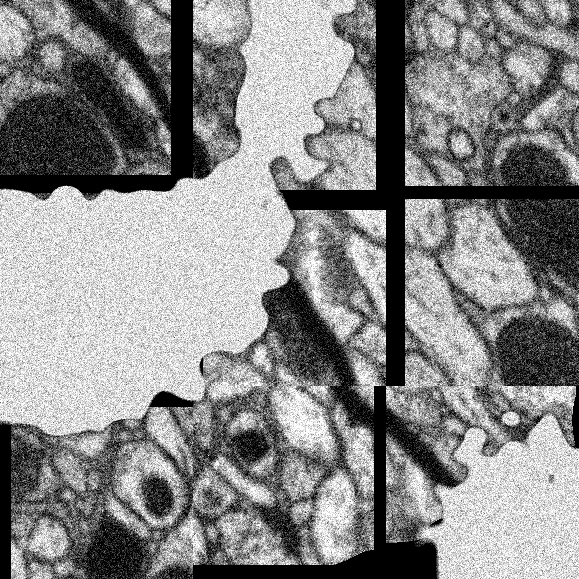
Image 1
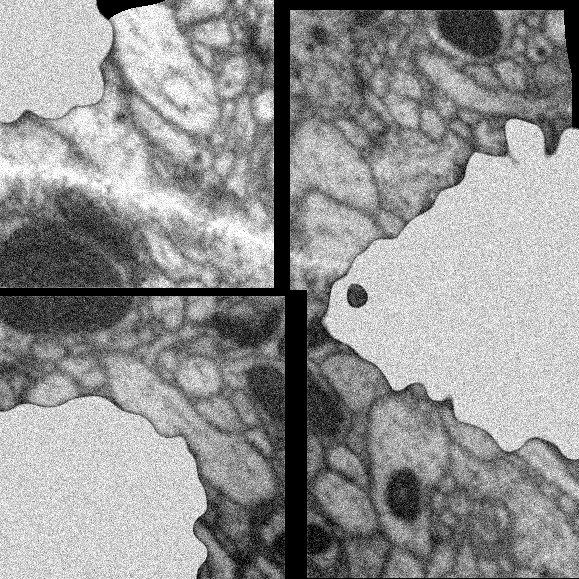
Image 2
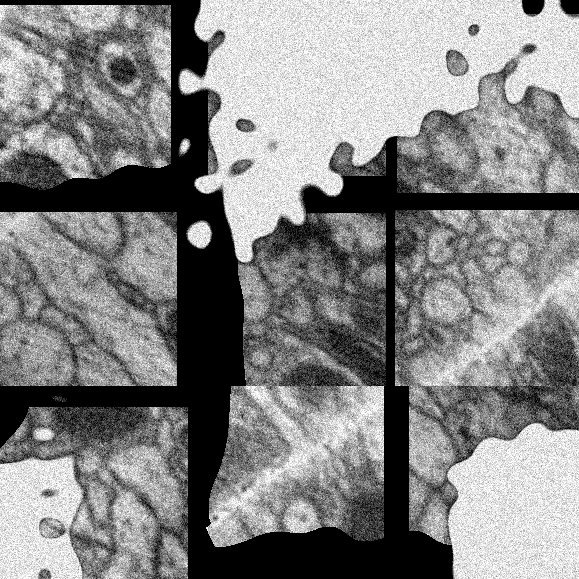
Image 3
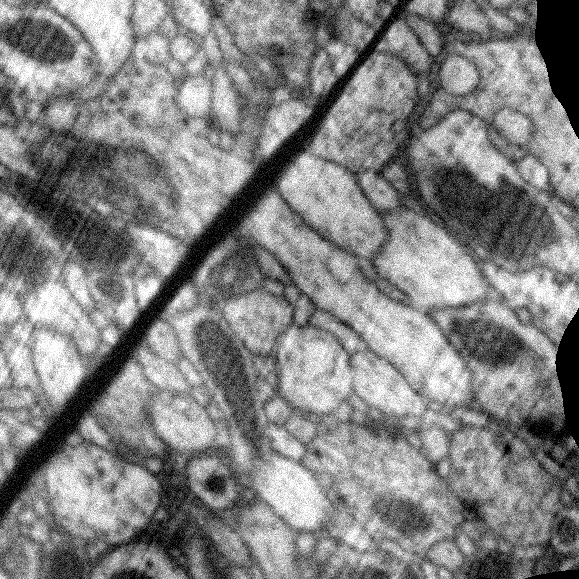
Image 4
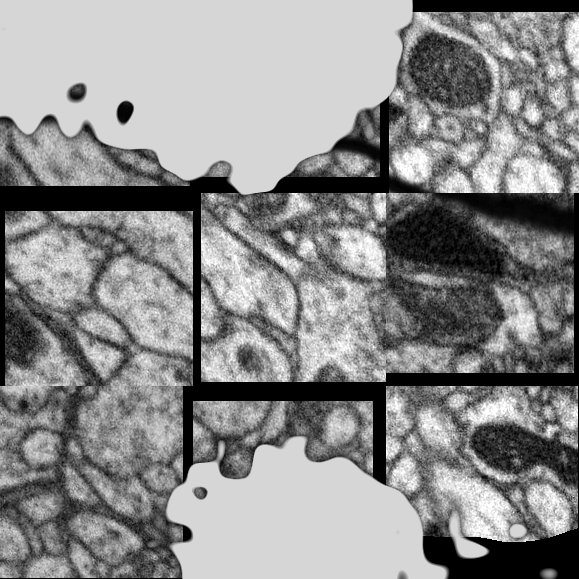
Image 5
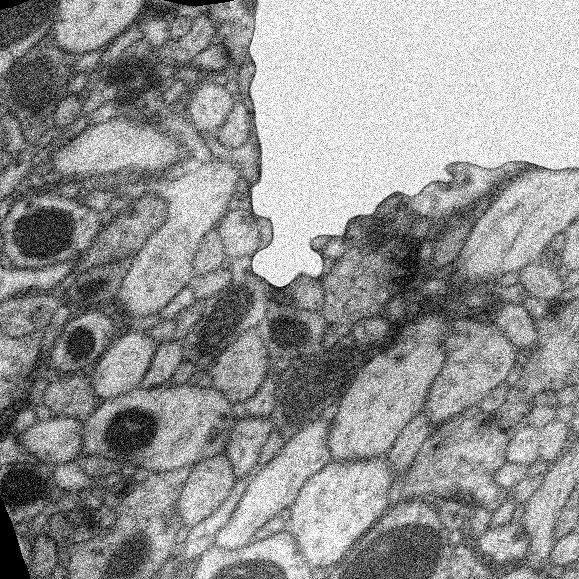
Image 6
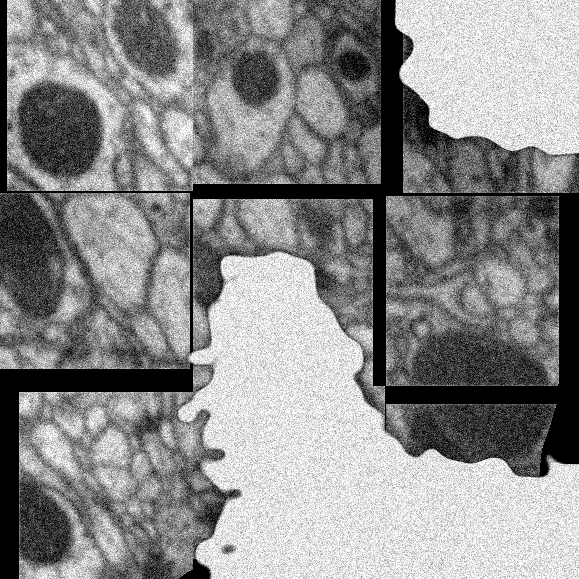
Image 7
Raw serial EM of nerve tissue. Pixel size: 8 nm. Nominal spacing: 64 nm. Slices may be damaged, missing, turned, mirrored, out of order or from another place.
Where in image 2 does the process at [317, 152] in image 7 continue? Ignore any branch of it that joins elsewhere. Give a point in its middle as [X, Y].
[342, 459]

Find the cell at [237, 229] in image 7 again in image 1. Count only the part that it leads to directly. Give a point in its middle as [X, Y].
[346, 322]

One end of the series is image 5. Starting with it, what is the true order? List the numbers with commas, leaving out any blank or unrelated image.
5, 4, 3, 1, 2, 6, 7

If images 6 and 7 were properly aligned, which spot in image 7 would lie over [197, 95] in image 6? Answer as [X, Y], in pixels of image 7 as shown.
[526, 275]

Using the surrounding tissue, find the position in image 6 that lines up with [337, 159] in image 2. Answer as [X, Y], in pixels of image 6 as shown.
[470, 377]

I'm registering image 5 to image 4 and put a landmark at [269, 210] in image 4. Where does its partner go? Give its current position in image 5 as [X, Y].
[221, 269]

